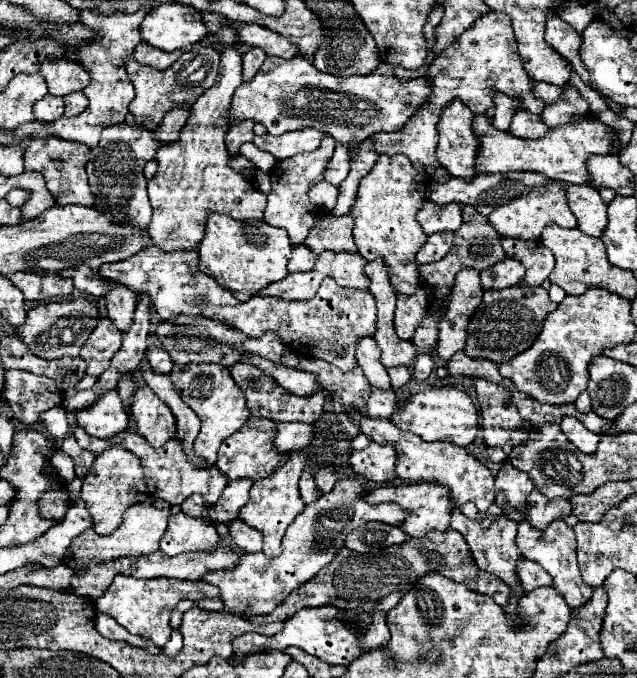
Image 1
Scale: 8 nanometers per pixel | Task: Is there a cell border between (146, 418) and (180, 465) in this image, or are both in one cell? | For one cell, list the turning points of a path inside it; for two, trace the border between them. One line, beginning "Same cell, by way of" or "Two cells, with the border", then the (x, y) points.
Two cells, with the border (130, 418), (134, 419), (138, 434), (143, 436), (147, 443), (154, 448), (161, 448), (168, 440), (175, 437)

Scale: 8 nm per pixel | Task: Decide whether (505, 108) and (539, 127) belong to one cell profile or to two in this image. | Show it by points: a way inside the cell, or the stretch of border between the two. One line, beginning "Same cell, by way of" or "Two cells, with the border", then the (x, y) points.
Two cells, with the border (507, 131), (509, 125), (511, 124), (512, 116), (514, 116), (514, 114), (519, 109)

